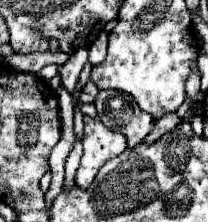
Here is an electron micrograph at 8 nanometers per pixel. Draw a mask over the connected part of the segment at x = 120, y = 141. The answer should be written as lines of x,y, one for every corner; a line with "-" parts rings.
84,117
82,147
84,147
84,155
76,171
78,187
90,185
98,169
108,159
120,155
126,149
126,137
118,131
108,129
98,117

